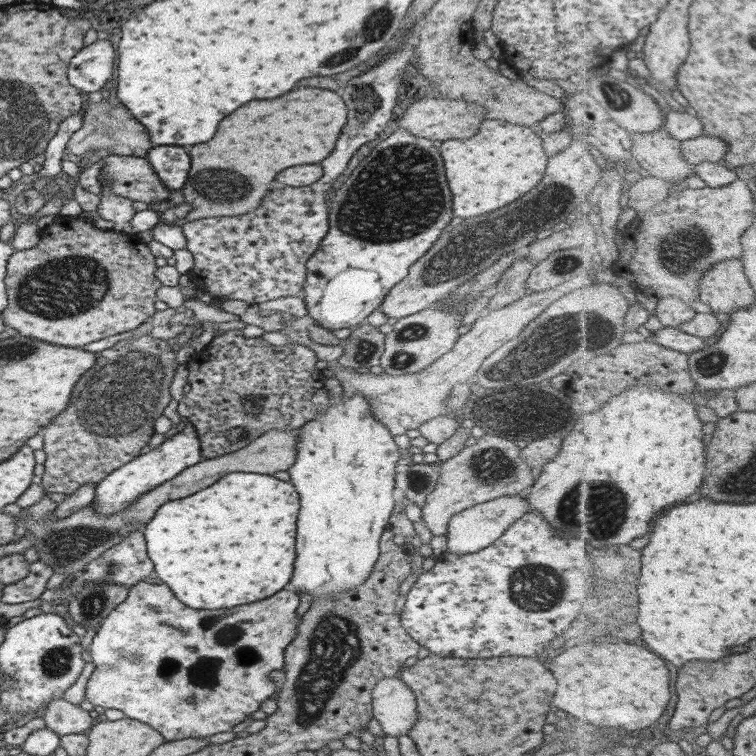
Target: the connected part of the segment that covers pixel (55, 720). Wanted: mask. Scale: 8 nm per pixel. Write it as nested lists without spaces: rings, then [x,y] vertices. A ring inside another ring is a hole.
[[[57,698],[46,707],[42,716],[45,727],[53,730],[57,736],[65,734],[82,734],[91,728],[93,720],[88,712],[74,706],[64,699]]]

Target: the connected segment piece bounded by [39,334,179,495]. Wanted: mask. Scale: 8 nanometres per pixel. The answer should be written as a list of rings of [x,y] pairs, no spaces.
[[[149,334],[117,341],[110,348],[98,352],[89,372],[83,372],[77,380],[67,408],[41,428],[45,461],[39,484],[43,492],[71,494],[78,486],[98,483],[112,470],[131,462],[139,455],[141,448],[148,444],[154,433],[154,420],[162,415],[163,408],[169,404],[169,385],[178,366],[176,353],[167,345],[167,341]]]

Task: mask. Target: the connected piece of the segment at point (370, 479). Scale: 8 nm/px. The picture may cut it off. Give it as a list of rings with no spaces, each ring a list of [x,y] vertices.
[[[355,394],[353,398],[347,398],[347,400],[344,397],[328,397],[327,399],[329,399],[328,409],[317,412],[317,416],[313,420],[307,420],[301,426],[299,436],[297,436],[297,444],[295,444],[295,460],[293,460],[293,464],[286,470],[289,473],[288,481],[295,486],[297,494],[299,494],[297,536],[295,536],[295,562],[293,562],[293,574],[291,574],[289,584],[293,584],[299,592],[313,596],[313,599],[327,599],[334,595],[343,595],[345,592],[364,584],[364,581],[374,570],[375,560],[379,558],[379,538],[381,532],[386,529],[386,524],[395,502],[392,495],[394,488],[393,470],[395,470],[396,462],[399,460],[399,450],[397,445],[393,443],[393,436],[389,434],[389,430],[381,422],[377,422],[373,418],[367,400],[361,394]]]

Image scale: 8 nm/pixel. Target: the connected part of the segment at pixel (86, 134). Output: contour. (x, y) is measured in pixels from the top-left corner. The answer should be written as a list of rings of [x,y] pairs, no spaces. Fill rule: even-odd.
[[[107,102],[89,103],[85,114],[83,114],[80,128],[73,132],[66,144],[66,152],[75,156],[81,156],[87,151],[96,155],[108,154],[118,156],[135,156],[146,158],[147,154],[154,148],[149,141],[149,135],[143,124],[139,124],[127,108],[121,104],[107,104]]]

